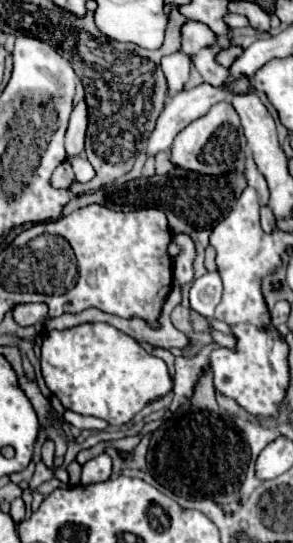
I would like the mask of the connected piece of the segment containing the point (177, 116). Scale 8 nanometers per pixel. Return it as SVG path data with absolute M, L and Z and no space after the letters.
M201 84L193 90L177 92L175 96L169 96L165 102L165 108L157 120L155 130L149 136L145 154L157 156L163 150L169 150L173 144L173 138L193 120L205 116L209 108L221 100L229 102L229 94L221 88L213 88L211 84Z

